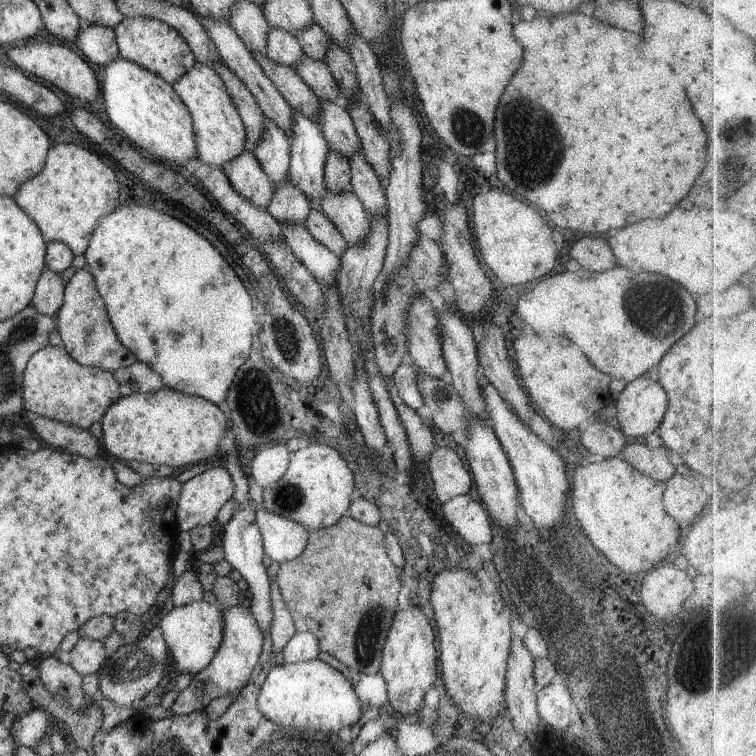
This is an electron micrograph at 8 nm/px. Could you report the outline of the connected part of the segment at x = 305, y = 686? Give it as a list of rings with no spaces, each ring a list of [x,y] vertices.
[[[317,658],[296,664],[279,665],[276,663],[276,666],[271,666],[260,687],[258,708],[260,708],[262,716],[284,728],[324,732],[324,734],[338,734],[344,727],[358,725],[362,718],[361,702],[356,696],[351,681],[333,666],[327,665]]]

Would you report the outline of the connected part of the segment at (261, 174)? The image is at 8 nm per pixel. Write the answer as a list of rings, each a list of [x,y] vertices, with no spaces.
[[[244,149],[240,156],[230,160],[230,164],[224,164],[223,171],[242,198],[258,208],[268,208],[274,188],[253,152]]]

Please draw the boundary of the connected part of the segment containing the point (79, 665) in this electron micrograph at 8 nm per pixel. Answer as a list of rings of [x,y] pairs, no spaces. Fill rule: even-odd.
[[[79,638],[68,654],[71,654],[68,656],[68,664],[82,676],[98,674],[109,657],[103,641],[90,640],[89,638]]]

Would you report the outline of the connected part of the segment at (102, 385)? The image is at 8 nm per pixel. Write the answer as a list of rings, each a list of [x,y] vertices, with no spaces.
[[[52,345],[36,351],[28,360],[23,372],[22,404],[24,409],[33,412],[34,416],[46,417],[67,425],[77,426],[88,430],[94,422],[100,422],[111,404],[121,397],[120,384],[111,372],[101,368],[81,365],[66,352],[66,349]]]

